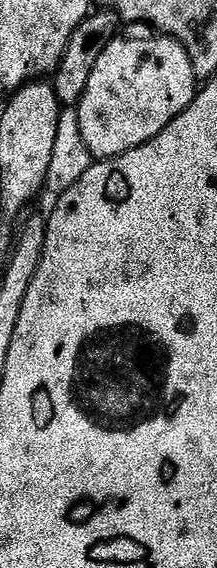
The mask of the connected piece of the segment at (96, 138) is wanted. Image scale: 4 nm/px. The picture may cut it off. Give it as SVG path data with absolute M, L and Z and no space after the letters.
M124 34L117 35L115 40L102 50L98 63L94 66L94 74L90 74L90 82L86 82L86 94L80 99L80 133L93 157L108 160L118 154L126 154L126 150L134 150L150 138L162 134L186 106L195 98L198 81L186 50L177 40L163 34L148 34L145 40L132 36L127 40Z

